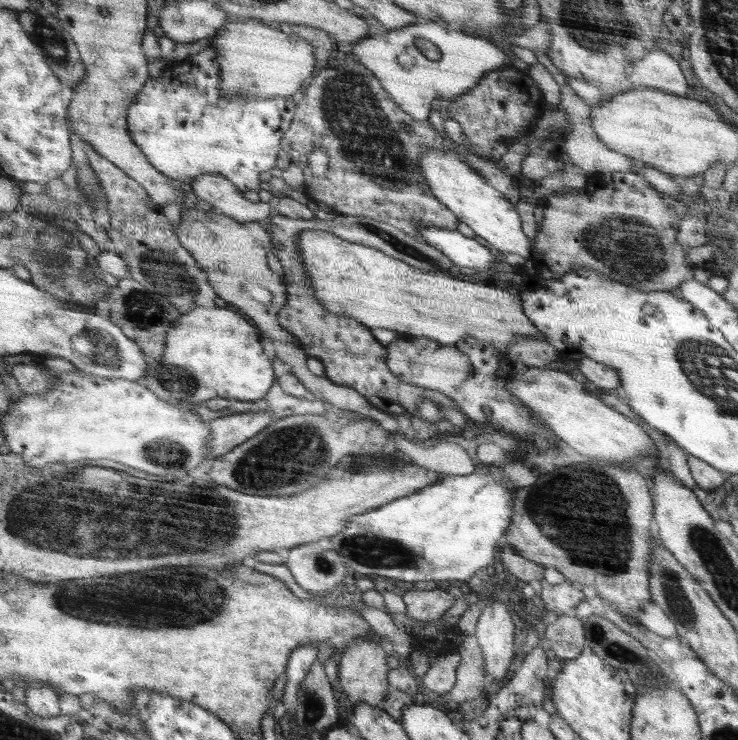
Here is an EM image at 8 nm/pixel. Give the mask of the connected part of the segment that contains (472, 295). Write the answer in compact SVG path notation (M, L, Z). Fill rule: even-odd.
M304 230L298 238L298 249L308 273L308 283L330 313L348 315L368 328L388 328L400 332L410 332L414 336L424 336L442 344L456 344L462 338L476 338L482 344L492 346L510 346L518 338L534 338L544 342L544 336L538 328L526 318L522 312L522 296L504 292L494 286L464 282L452 278L444 272L426 272L414 268L405 261L390 257L381 249L369 247L360 243L342 240L338 236L323 230Z

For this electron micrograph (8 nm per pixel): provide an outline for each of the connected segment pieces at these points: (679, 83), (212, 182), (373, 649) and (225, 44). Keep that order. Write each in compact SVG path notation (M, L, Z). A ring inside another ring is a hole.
M653 48L644 59L637 60L626 77L634 89L650 87L678 96L686 95L688 90L688 83L678 61L660 48Z
M202 175L192 179L188 189L200 199L208 202L216 212L224 213L238 223L250 221L267 222L273 203L252 202L244 194L226 180L224 176Z
M364 640L361 644L352 644L352 648L342 651L337 676L342 690L347 696L346 701L349 702L349 708L354 708L356 704L362 703L376 707L376 704L384 702L388 698L386 674L389 672L386 668L386 656L384 656L382 646L372 640Z
M233 20L226 24L212 39L211 49L217 52L220 61L220 85L222 96L232 99L232 97L240 97L238 94L244 90L244 94L252 94L252 96L290 96L302 86L302 82L312 74L314 68L314 52L313 46L306 40L299 37L287 36L280 30L270 28L268 24L259 21L242 21Z

